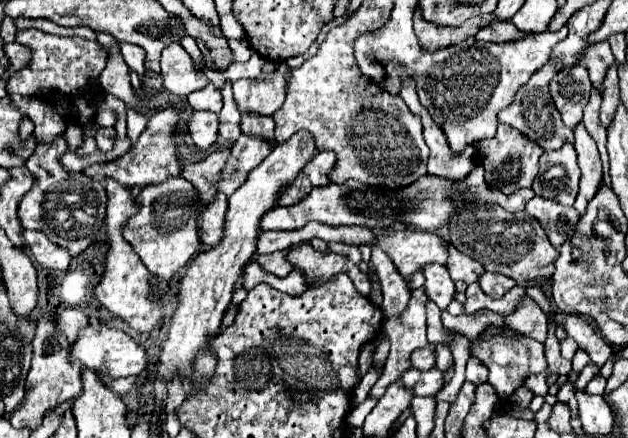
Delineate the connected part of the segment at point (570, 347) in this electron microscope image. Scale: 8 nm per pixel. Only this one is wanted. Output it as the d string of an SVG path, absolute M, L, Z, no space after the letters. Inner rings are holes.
M566 337L566 339L560 341L560 353L562 353L564 359L572 359L576 349L578 349L578 343L572 337Z

